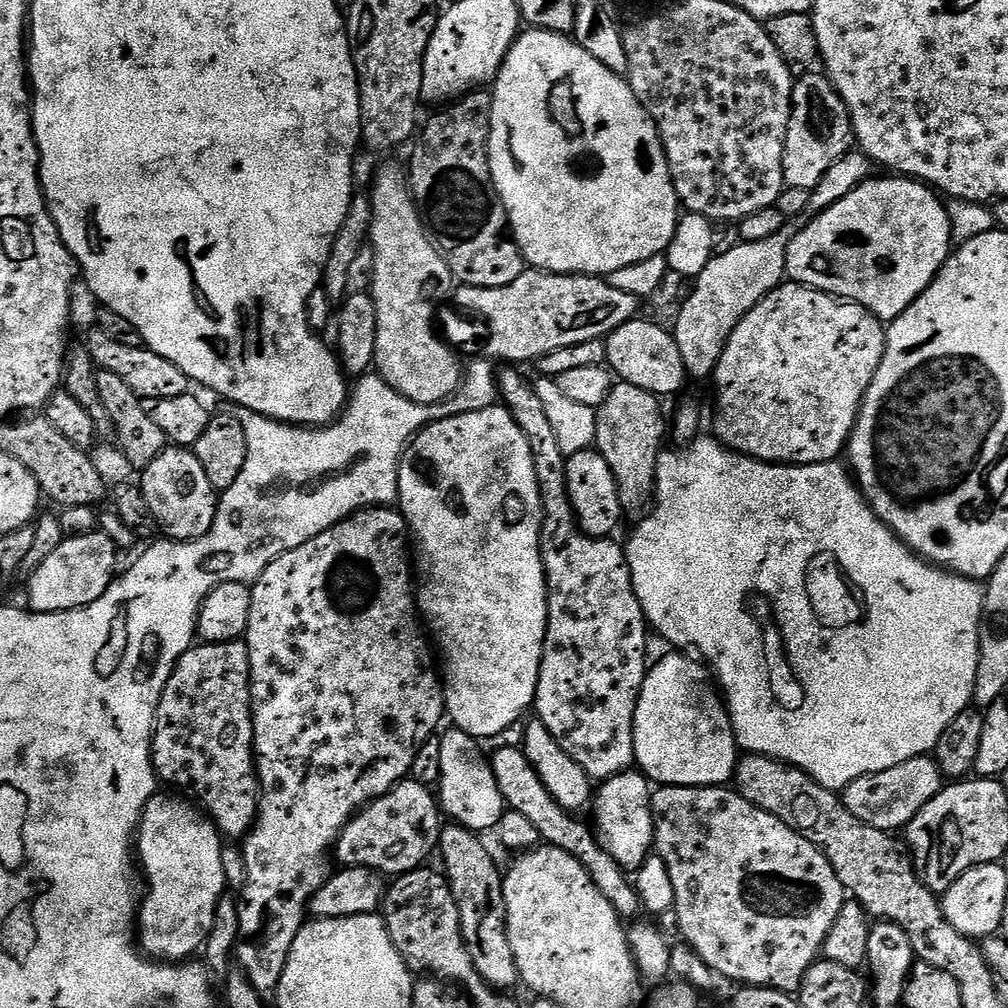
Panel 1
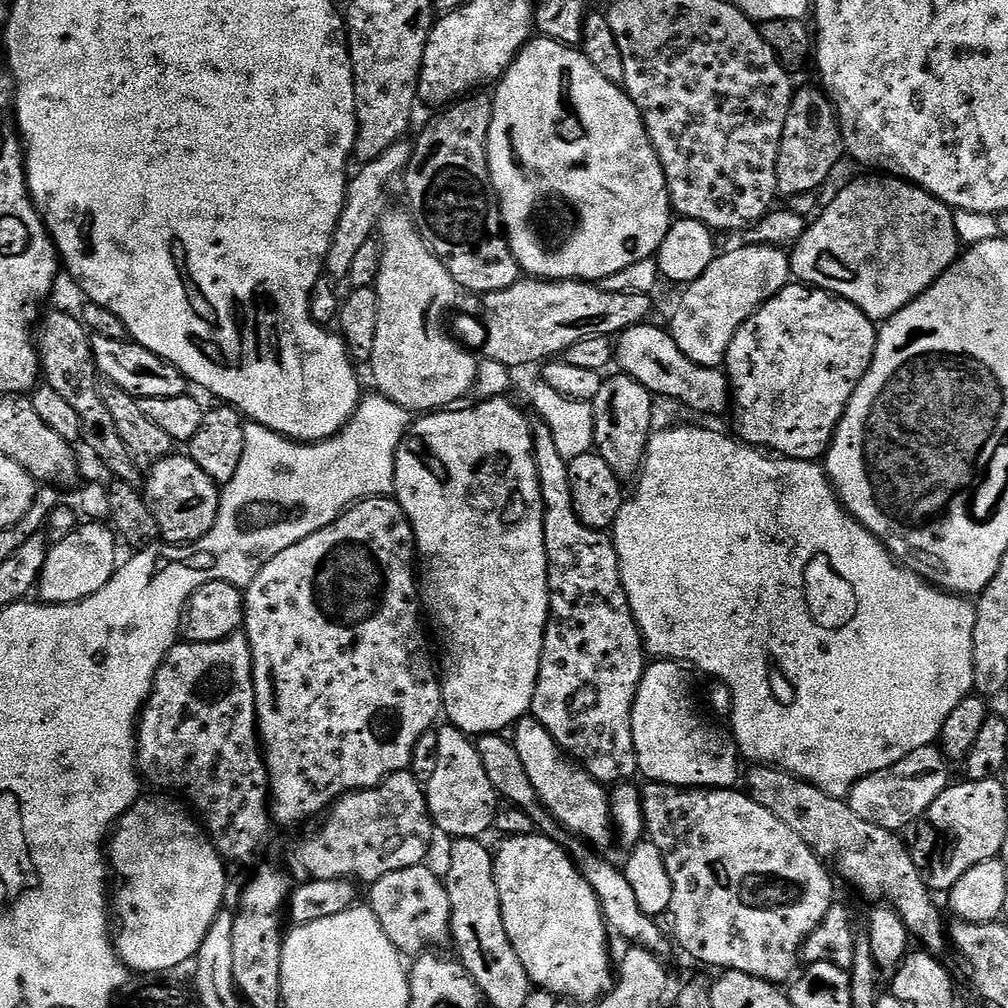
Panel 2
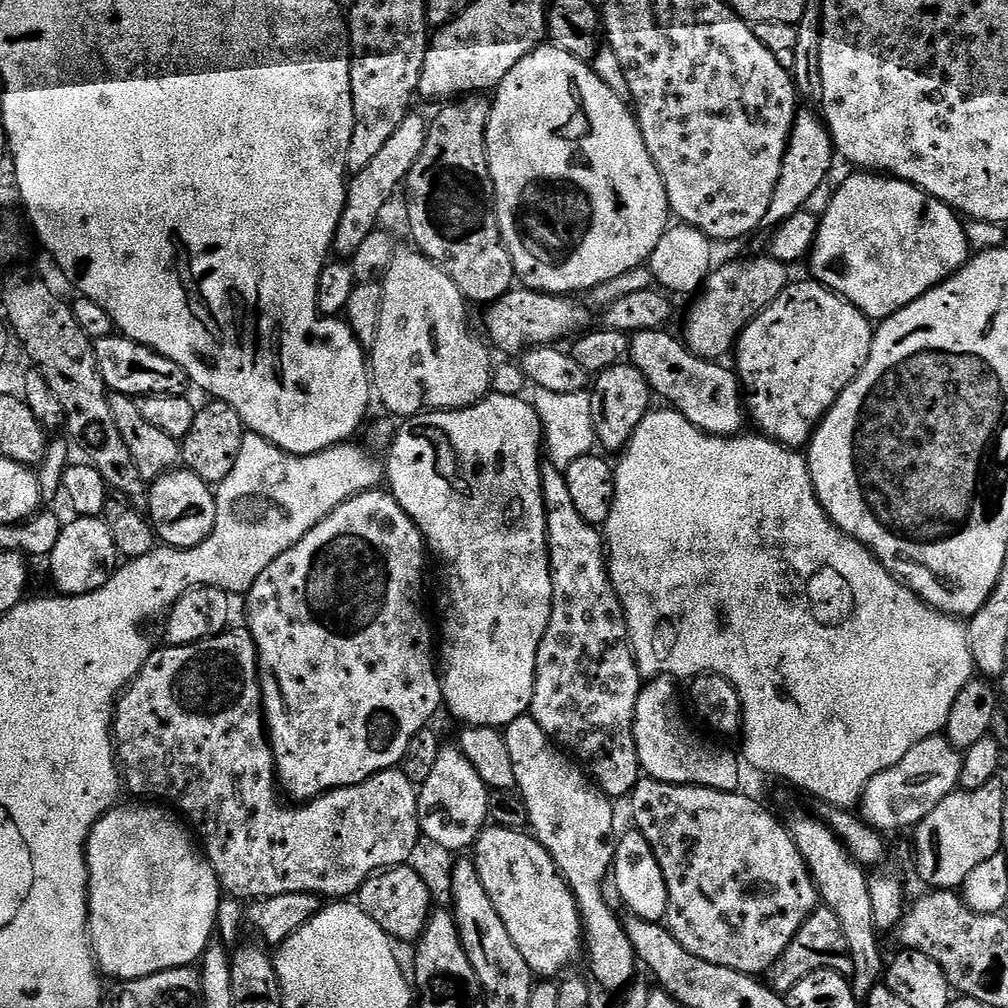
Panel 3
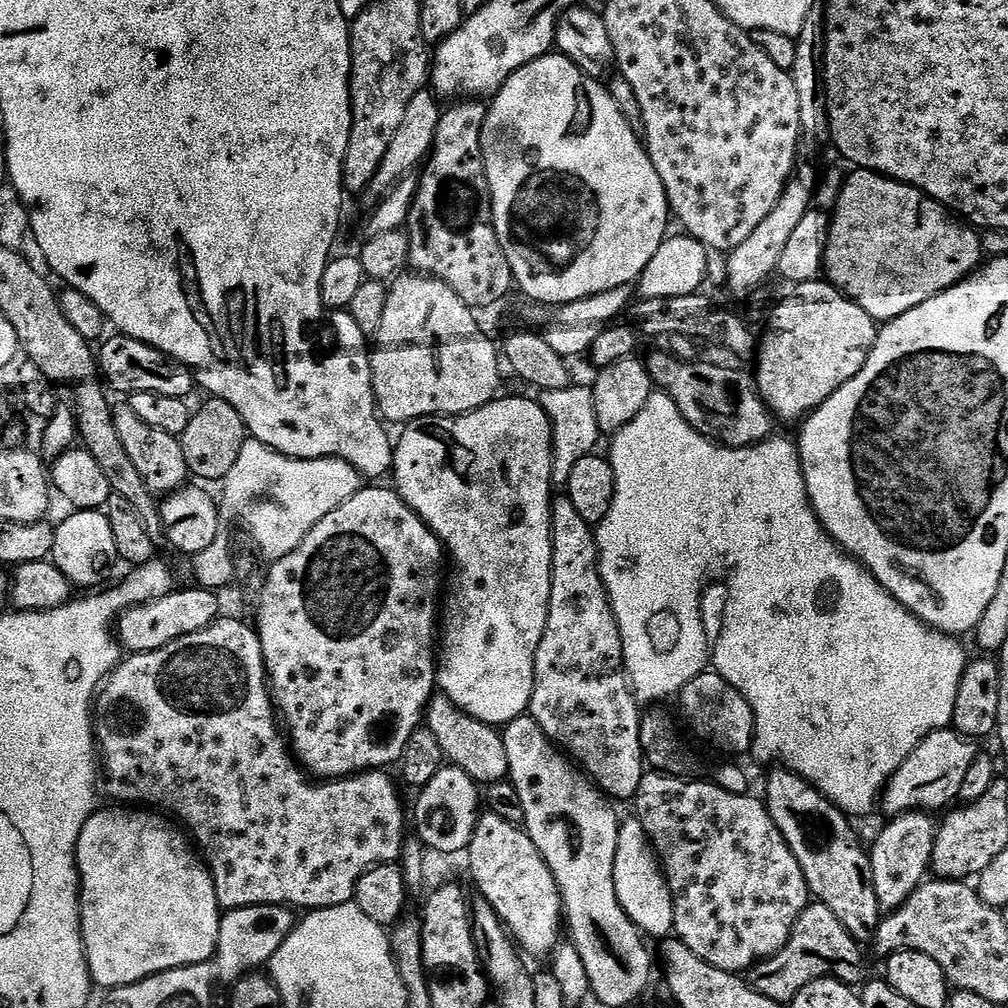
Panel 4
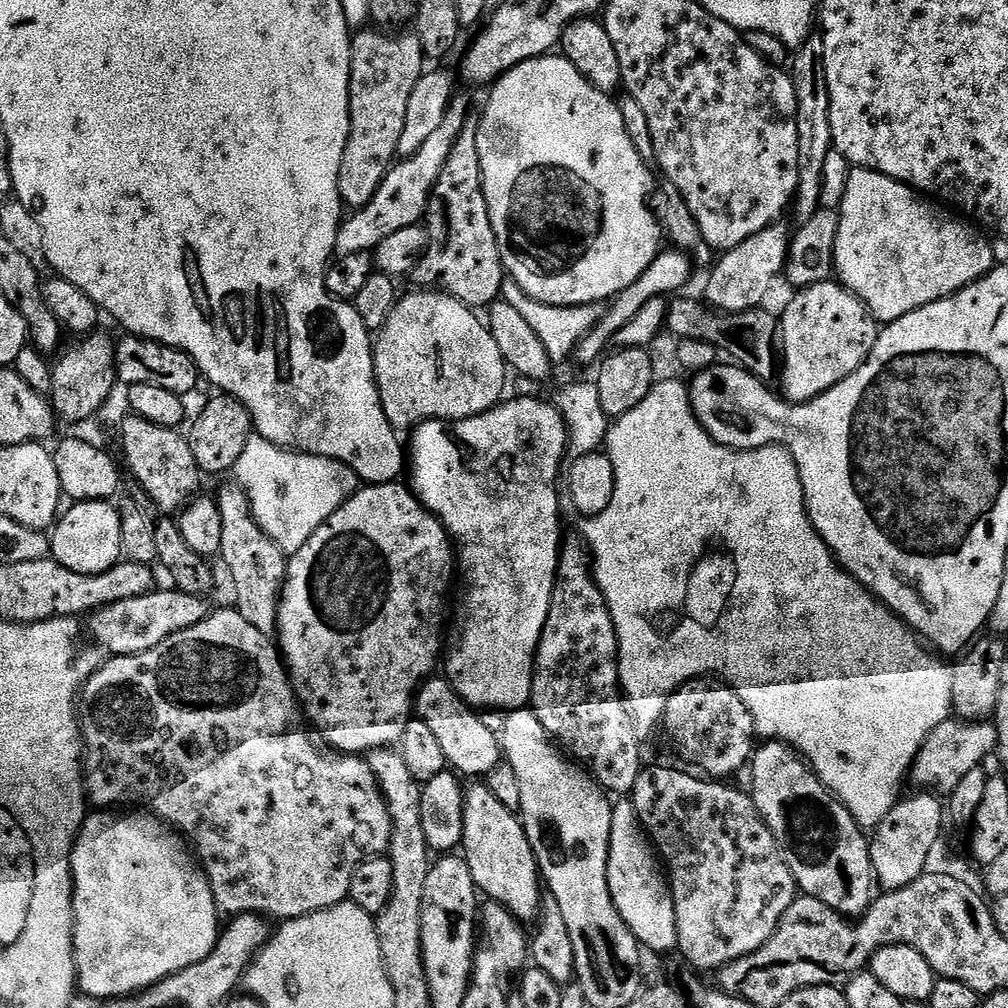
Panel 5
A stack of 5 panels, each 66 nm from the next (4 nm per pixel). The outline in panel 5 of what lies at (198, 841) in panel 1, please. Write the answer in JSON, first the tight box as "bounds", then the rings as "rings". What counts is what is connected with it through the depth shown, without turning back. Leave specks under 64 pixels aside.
{"bounds":[72,810,222,1002],"rings":[[[96,810],[93,813],[80,827],[76,845],[72,848],[72,945],[79,991],[83,995],[85,992],[86,995],[93,996],[97,1002],[103,1002],[143,992],[170,974],[186,970],[186,966],[194,966],[194,962],[202,962],[215,950],[222,924],[218,919],[216,899],[204,869],[194,859],[189,845],[171,824],[165,824],[147,810]]]}

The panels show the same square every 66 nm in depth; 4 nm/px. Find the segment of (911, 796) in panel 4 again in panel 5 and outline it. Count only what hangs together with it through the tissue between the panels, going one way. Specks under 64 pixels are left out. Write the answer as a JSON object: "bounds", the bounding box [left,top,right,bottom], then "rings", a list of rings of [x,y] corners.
{"bounds":[910,718,996,794],"rings":[[[950,718],[939,724],[928,735],[926,742],[918,750],[916,761],[912,764],[910,780],[920,790],[931,790],[936,794],[950,794],[970,770],[981,767],[987,756],[996,750],[996,725],[982,720],[962,720]]]}

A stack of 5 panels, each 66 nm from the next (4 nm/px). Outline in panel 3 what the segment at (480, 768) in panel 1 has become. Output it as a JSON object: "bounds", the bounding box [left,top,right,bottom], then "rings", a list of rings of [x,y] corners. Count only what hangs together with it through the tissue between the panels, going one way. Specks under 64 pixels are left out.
{"bounds":[419,745,491,854],"rings":[[[443,745],[433,773],[419,787],[419,822],[421,835],[448,849],[453,854],[471,849],[487,827],[491,791],[457,745]]]}

